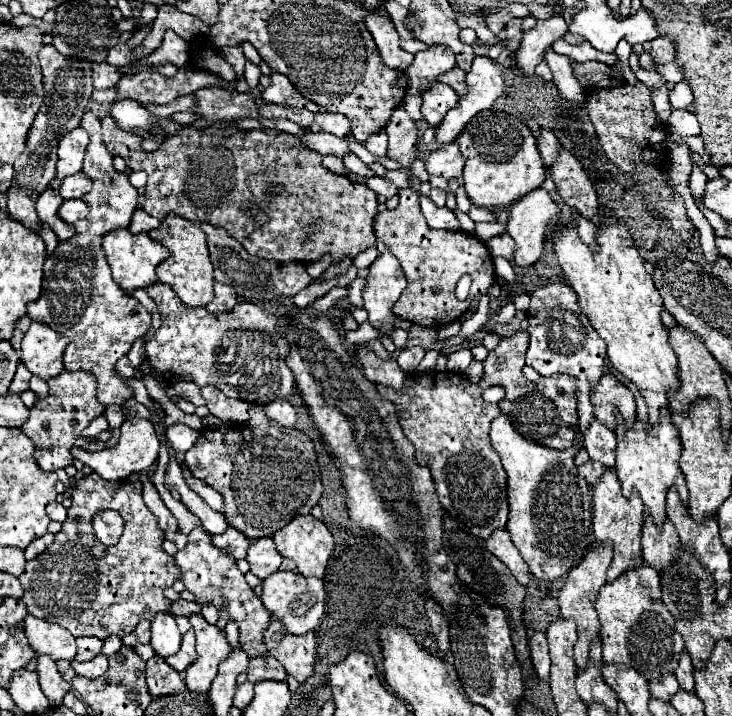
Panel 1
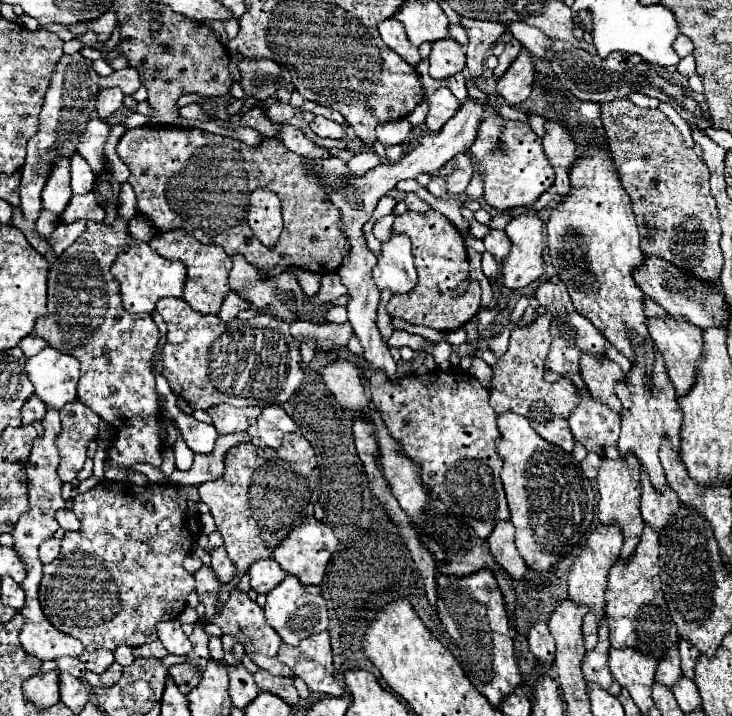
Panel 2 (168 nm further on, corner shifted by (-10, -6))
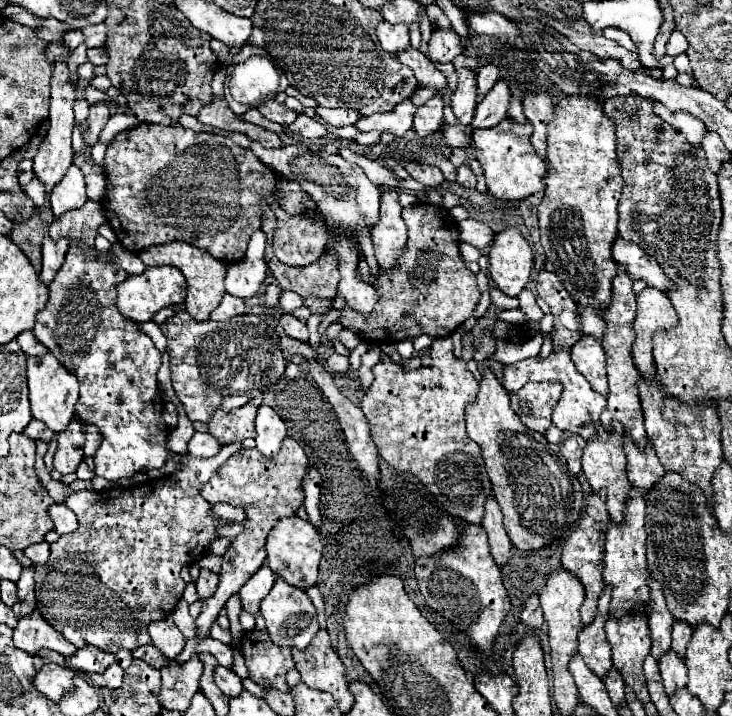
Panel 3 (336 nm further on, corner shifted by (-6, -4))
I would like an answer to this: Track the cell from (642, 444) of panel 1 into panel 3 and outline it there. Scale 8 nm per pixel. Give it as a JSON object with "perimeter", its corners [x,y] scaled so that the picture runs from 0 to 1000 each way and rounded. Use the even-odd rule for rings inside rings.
{"perimeter":[[[844,374],[844,385],[836,391],[836,419],[833,427],[828,430],[825,450],[831,453],[828,469],[822,475],[825,492],[828,492],[828,511],[831,511],[831,567],[828,578],[820,581],[820,589],[825,598],[836,601],[836,587],[844,587],[852,601],[863,609],[863,615],[872,620],[872,626],[880,626],[885,620],[885,609],[880,601],[880,578],[877,578],[877,561],[872,550],[872,534],[877,531],[877,522],[872,520],[863,497],[863,483],[869,478],[869,464],[866,464],[866,447],[869,447],[869,411],[863,408],[863,391]]]}

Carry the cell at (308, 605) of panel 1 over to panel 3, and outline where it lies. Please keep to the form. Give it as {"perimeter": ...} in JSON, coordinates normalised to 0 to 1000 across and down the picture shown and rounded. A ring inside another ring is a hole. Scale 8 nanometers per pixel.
{"perimeter":[[[383,804],[377,807],[377,816],[372,818],[369,830],[358,838],[355,855],[358,855],[361,866],[363,866],[363,880],[366,880],[366,885],[372,891],[372,897],[380,899],[380,902],[415,908],[423,899],[423,894],[432,888],[432,883],[437,880],[434,863],[432,863],[432,849],[421,838],[418,827],[391,816]]]}

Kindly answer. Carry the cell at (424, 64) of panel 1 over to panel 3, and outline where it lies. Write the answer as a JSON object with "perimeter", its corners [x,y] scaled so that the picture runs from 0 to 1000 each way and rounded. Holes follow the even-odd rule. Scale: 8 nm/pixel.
{"perimeter":[[[593,39],[585,59],[585,81],[593,89],[620,87],[623,78],[631,75],[631,59],[620,42]]]}

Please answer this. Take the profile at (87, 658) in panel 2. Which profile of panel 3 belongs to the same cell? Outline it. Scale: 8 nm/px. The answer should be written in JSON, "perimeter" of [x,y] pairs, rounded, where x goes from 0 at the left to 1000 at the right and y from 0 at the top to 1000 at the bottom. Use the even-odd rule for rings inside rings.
{"perimeter":[[[109,905],[104,913],[90,916],[90,930],[112,941],[139,941],[156,925],[156,913],[139,911],[137,905]]]}

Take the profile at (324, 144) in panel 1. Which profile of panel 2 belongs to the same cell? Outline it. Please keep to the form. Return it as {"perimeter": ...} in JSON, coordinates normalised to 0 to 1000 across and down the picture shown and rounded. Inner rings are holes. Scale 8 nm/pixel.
{"perimeter":[[[385,176],[383,187],[377,190],[396,212],[402,215],[410,215],[410,218],[418,218],[418,221],[445,221],[451,218],[445,207],[437,207],[432,204],[426,196],[421,196],[407,179],[402,176]]]}

